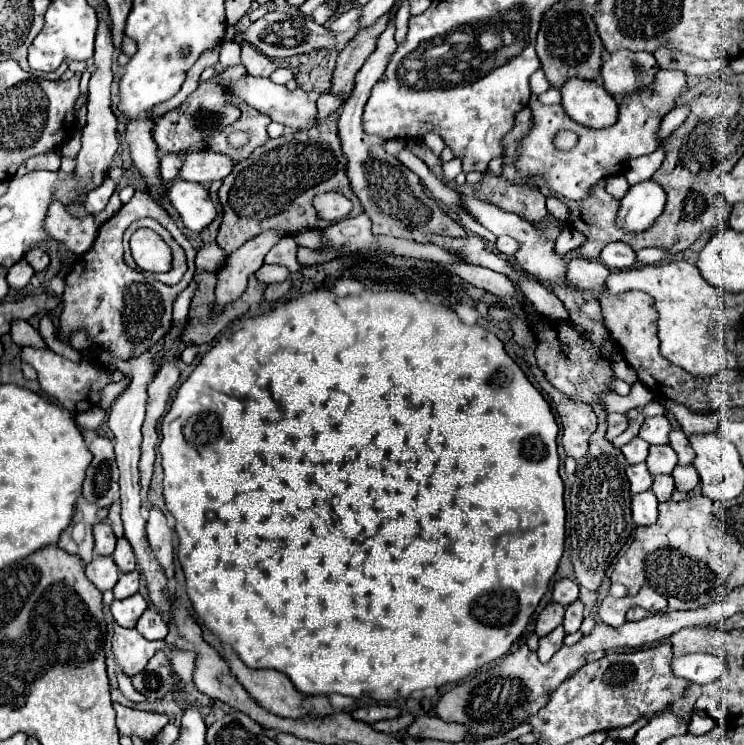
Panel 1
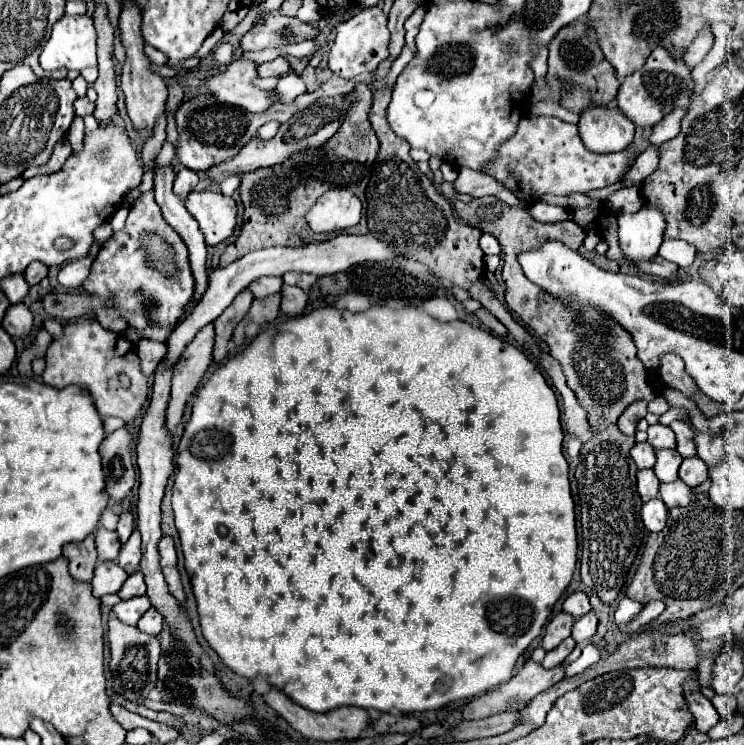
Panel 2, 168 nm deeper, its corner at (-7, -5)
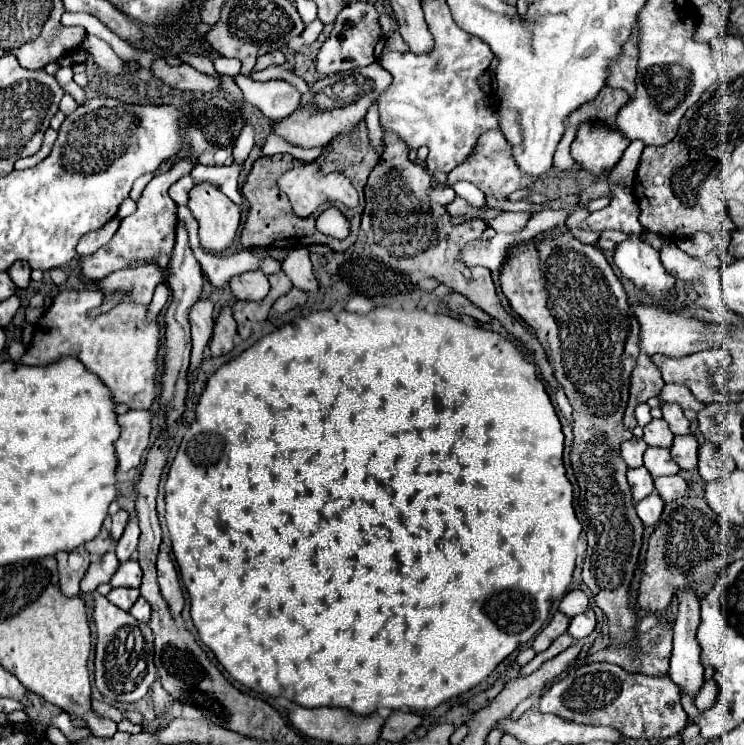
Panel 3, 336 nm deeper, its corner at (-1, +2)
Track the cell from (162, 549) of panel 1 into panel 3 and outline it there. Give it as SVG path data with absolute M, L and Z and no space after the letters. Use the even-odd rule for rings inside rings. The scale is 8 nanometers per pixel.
M161 550L159 558L157 558L157 574L159 574L161 594L163 594L165 602L169 604L173 618L179 618L179 614L185 606L185 598L181 592L181 584L179 584L179 576L173 566L173 560L169 558L169 554L165 550Z

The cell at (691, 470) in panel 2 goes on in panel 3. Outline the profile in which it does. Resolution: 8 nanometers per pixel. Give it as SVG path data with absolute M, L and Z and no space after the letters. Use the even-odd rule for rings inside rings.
M693 434L675 436L675 442L671 446L671 456L683 470L693 470L693 468L697 468L697 462L699 462L697 450L699 450L697 436L693 436Z

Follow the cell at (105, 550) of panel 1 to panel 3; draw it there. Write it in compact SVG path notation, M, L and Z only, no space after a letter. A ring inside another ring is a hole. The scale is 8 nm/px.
M101 528L101 532L99 532L93 540L89 540L89 542L85 544L85 550L87 550L89 554L103 556L105 552L111 550L111 546L113 546L113 540L111 540L111 536L109 536L109 530L107 530L107 528Z

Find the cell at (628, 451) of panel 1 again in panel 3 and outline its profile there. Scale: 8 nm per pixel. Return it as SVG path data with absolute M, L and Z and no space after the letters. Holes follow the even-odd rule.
M631 438L621 444L621 458L627 462L629 468L643 466L643 452L647 450L647 444L643 438Z

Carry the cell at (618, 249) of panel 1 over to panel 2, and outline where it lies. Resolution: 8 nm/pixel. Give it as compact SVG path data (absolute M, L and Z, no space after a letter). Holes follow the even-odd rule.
M655 255L655 257L653 257L653 259L649 259L649 261L637 263L637 269L641 269L641 271L643 271L643 273L647 273L647 275L657 275L657 277L669 279L669 277L673 277L673 275L675 275L677 265L675 265L675 263L665 261L665 259L663 259L663 257L659 257L659 255Z

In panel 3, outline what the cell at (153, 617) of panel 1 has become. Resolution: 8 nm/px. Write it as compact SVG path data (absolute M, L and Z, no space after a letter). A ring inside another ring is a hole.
M137 598L137 602L133 604L133 608L129 610L139 622L149 622L149 618L151 618L151 606L149 606L149 602L145 600L145 598Z

